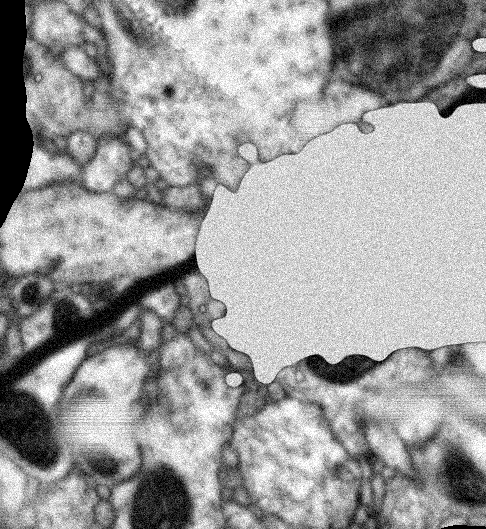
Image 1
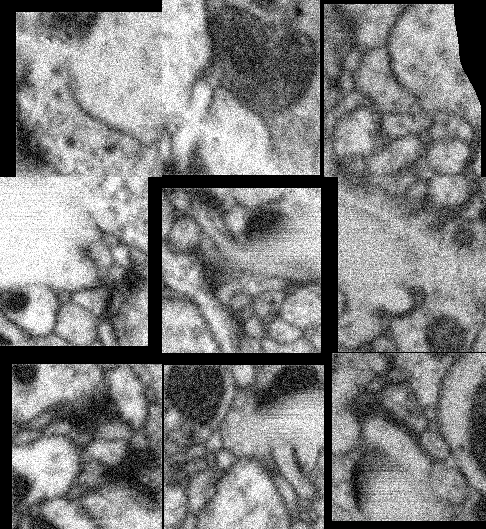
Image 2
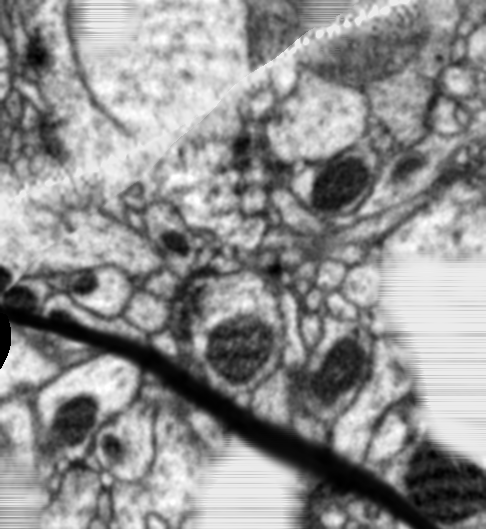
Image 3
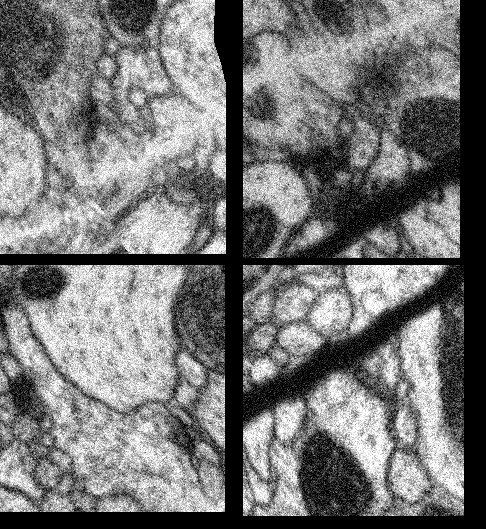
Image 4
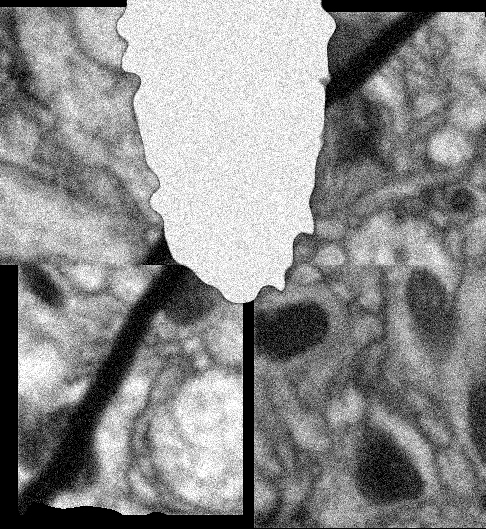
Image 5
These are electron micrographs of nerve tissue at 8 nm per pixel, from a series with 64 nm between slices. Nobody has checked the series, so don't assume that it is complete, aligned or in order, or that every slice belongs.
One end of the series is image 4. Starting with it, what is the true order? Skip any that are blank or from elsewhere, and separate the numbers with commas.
4, 3, 2, 5, 1

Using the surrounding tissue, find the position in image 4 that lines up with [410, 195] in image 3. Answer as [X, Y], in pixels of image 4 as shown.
[106, 246]

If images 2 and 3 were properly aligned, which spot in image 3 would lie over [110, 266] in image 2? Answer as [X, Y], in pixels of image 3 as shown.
[185, 257]

